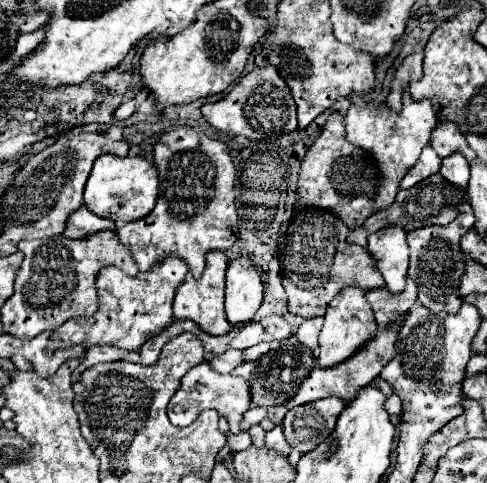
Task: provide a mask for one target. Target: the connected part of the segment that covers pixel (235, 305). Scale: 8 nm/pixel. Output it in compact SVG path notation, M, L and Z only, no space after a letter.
M248 257L228 261L226 269L226 317L232 325L248 323L262 303L260 273Z

